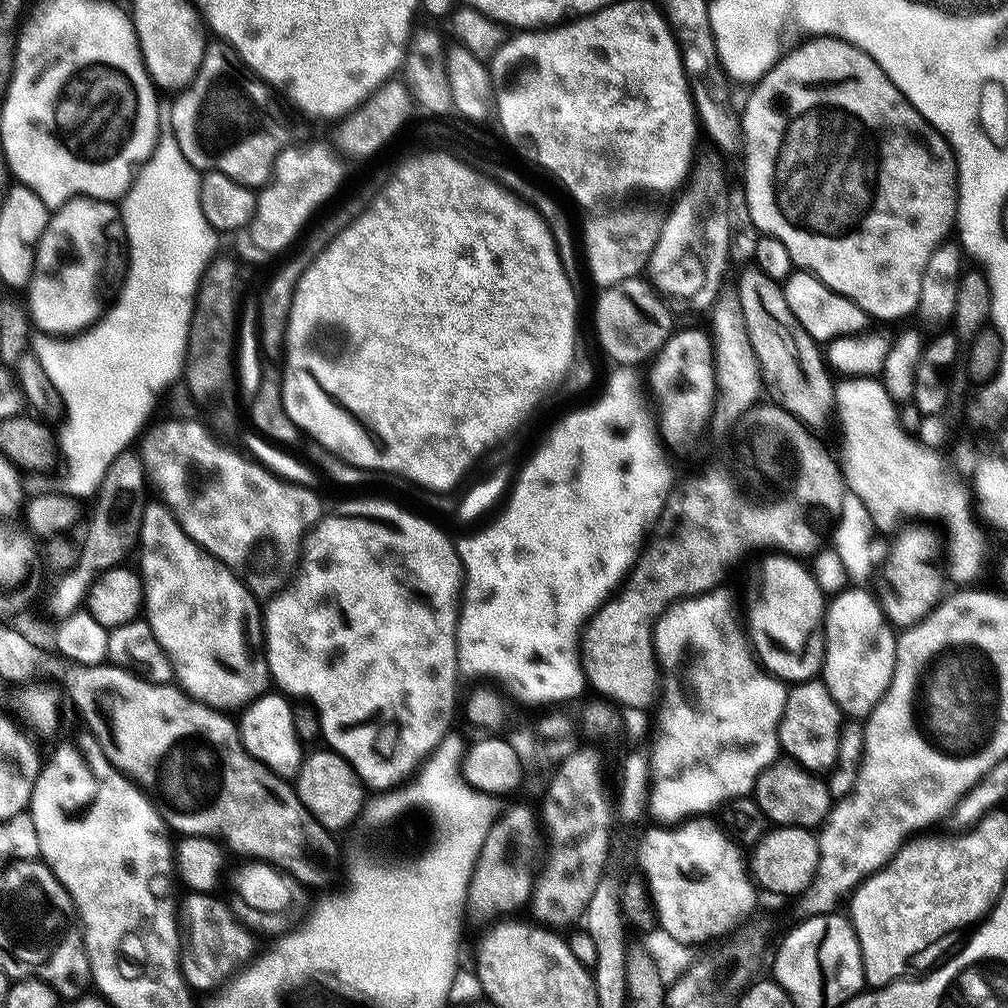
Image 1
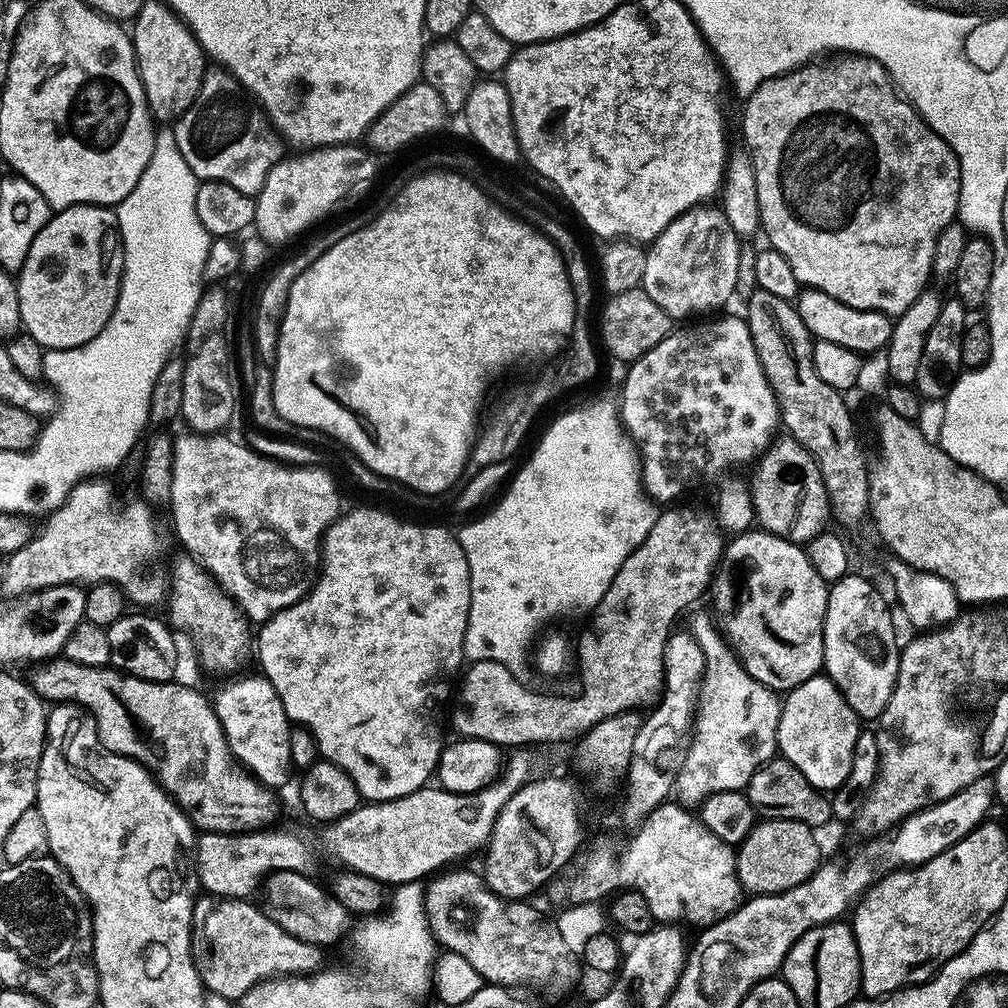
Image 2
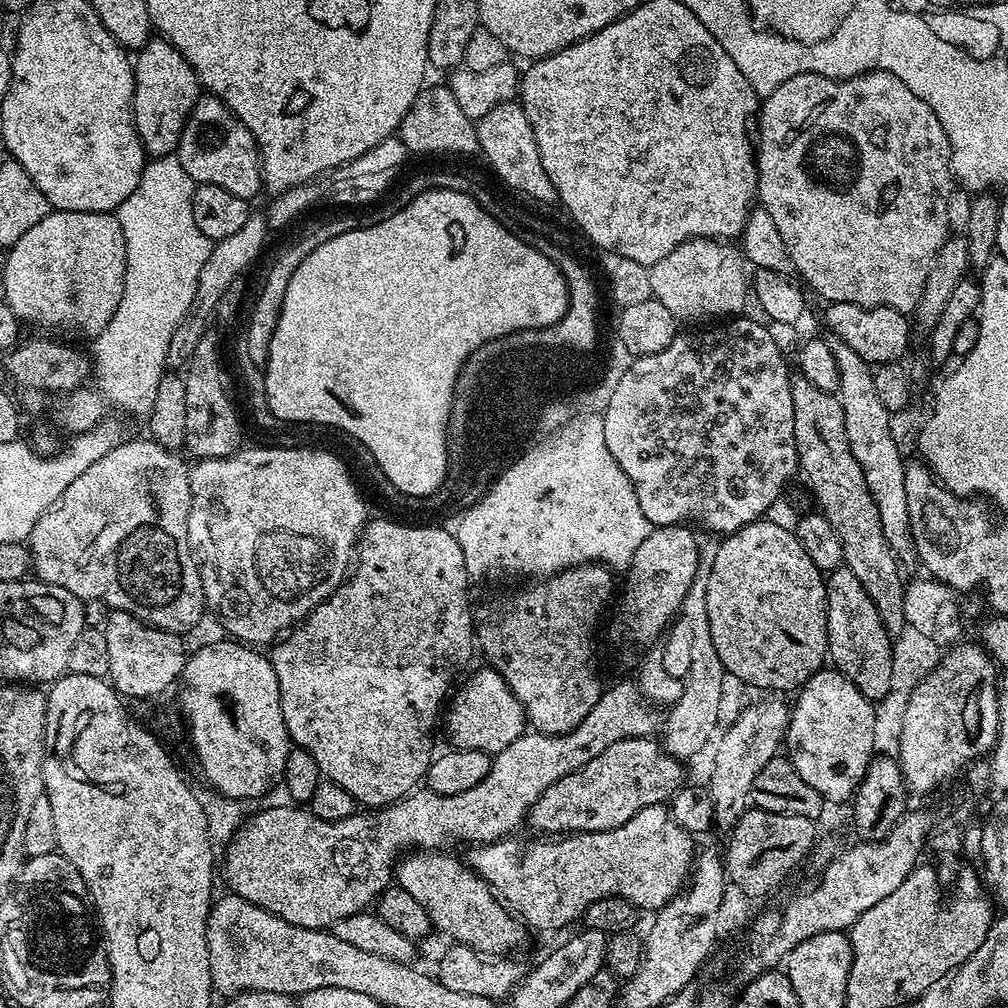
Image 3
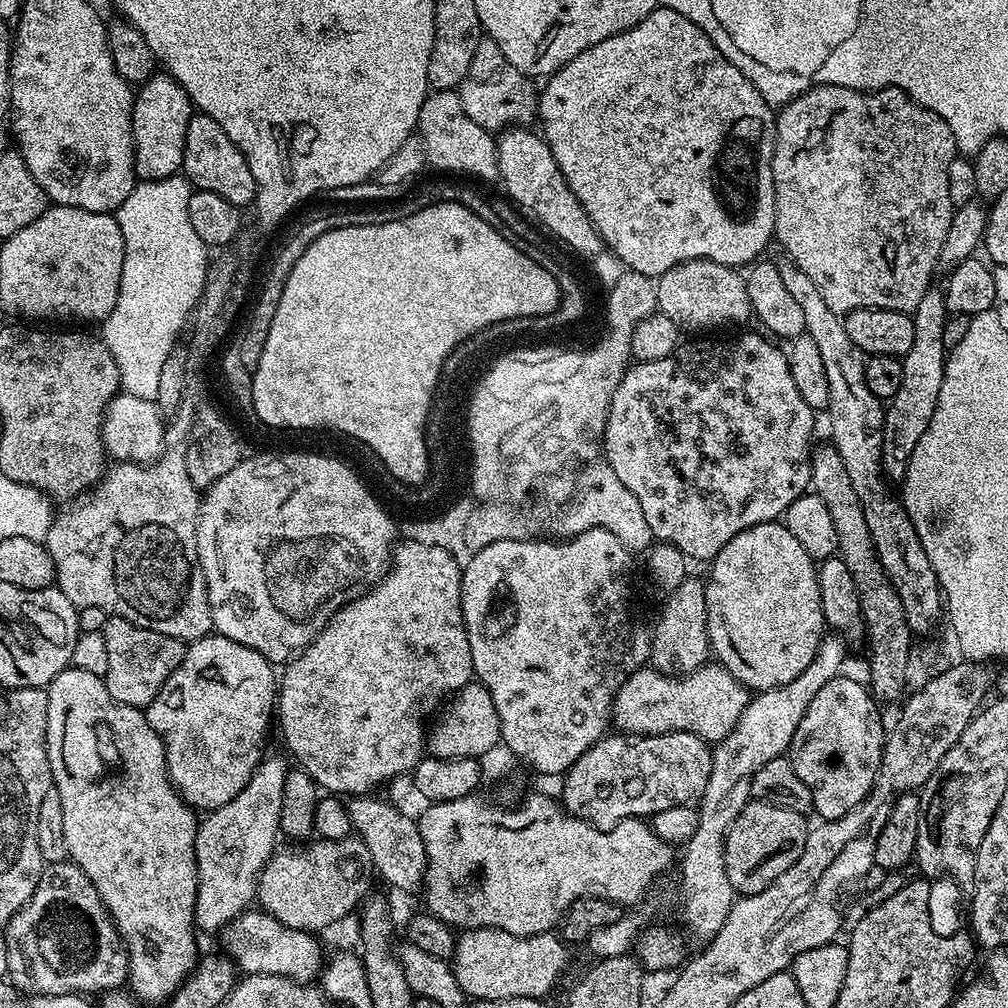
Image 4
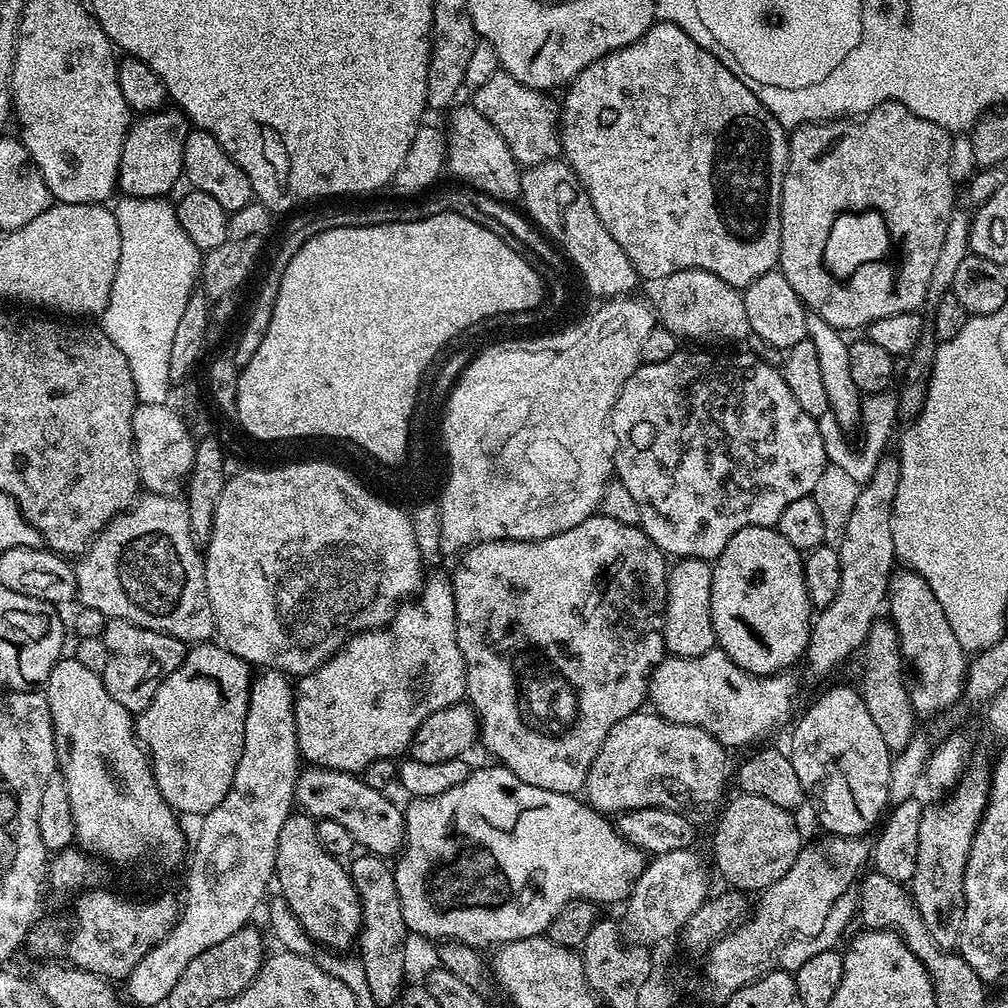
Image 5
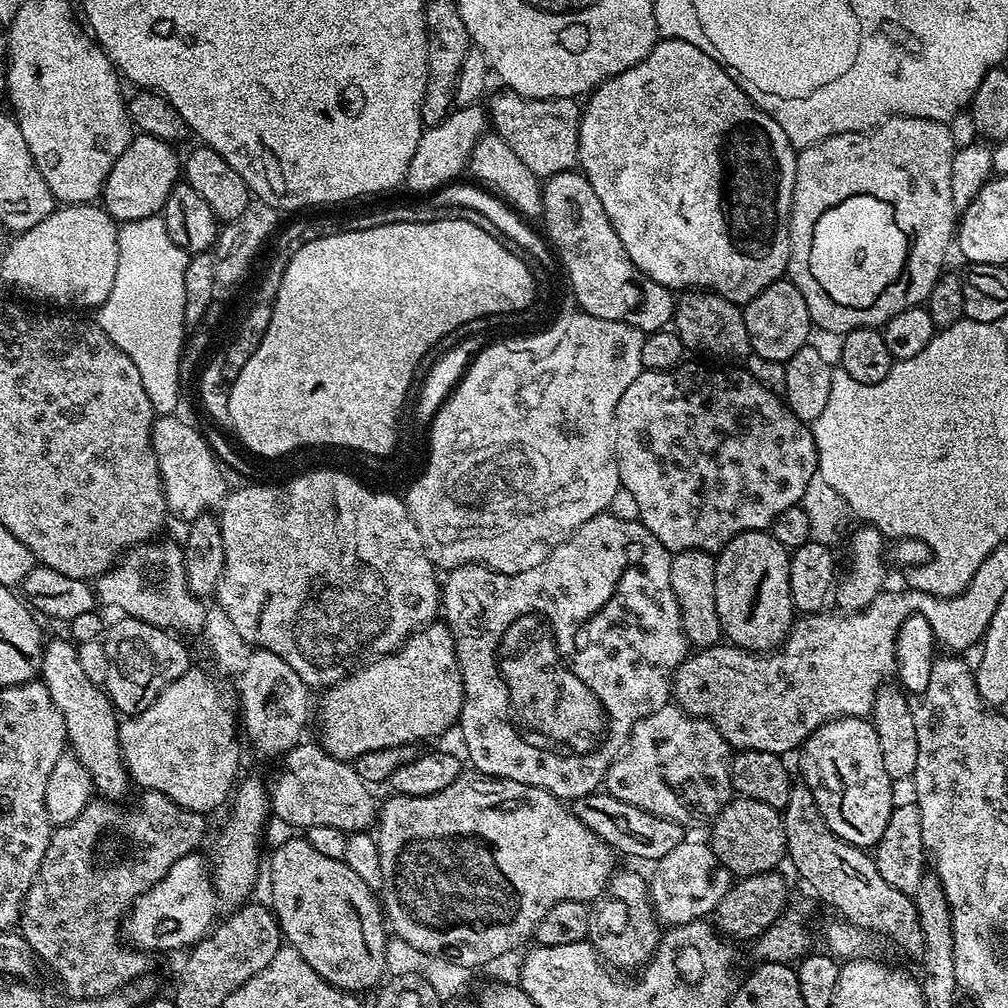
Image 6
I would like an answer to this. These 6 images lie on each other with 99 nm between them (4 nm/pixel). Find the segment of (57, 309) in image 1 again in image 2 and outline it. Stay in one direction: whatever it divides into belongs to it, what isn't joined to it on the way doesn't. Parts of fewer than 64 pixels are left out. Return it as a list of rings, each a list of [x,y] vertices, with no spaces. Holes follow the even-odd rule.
[[[75,204],[73,208],[61,208],[38,230],[26,262],[20,267],[16,289],[23,331],[45,350],[77,348],[94,338],[110,322],[114,306],[118,302],[120,283],[124,277],[124,241],[120,239],[120,227],[115,211],[98,204]]]

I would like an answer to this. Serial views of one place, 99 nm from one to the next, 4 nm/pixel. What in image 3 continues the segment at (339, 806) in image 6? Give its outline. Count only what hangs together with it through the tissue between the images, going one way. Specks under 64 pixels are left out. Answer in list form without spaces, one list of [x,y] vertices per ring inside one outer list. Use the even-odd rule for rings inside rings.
[[[444,850],[409,851],[395,865],[395,883],[422,905],[432,920],[433,929],[437,933],[445,932],[449,941],[470,946],[486,956],[516,954],[527,942],[529,929],[497,899],[492,887],[467,863],[460,861],[459,864],[448,854]]]

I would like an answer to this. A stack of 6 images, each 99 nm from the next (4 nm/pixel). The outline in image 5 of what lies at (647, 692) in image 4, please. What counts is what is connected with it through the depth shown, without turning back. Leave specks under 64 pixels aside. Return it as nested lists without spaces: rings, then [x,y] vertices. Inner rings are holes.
[[[718,646],[694,658],[668,654],[648,680],[648,700],[651,711],[664,720],[698,726],[725,749],[733,750],[770,735],[775,728],[793,719],[792,707],[796,704],[800,684],[792,674],[785,670],[775,676],[752,676],[741,670]]]

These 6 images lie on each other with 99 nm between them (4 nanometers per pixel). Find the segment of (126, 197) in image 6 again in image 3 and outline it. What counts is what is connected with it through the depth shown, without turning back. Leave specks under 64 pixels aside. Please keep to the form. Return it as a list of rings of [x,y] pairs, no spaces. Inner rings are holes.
[[[152,38],[135,53],[134,75],[136,85],[132,95],[132,117],[144,151],[152,158],[173,155],[180,144],[190,110],[202,95],[196,71],[171,42]]]

